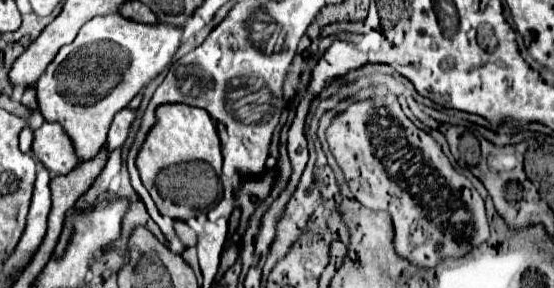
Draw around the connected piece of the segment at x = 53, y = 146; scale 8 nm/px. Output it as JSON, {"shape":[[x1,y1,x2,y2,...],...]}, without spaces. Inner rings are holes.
{"shape":[[45,122,35,130,31,152,51,174,69,174,79,164,71,138,57,122]]}

